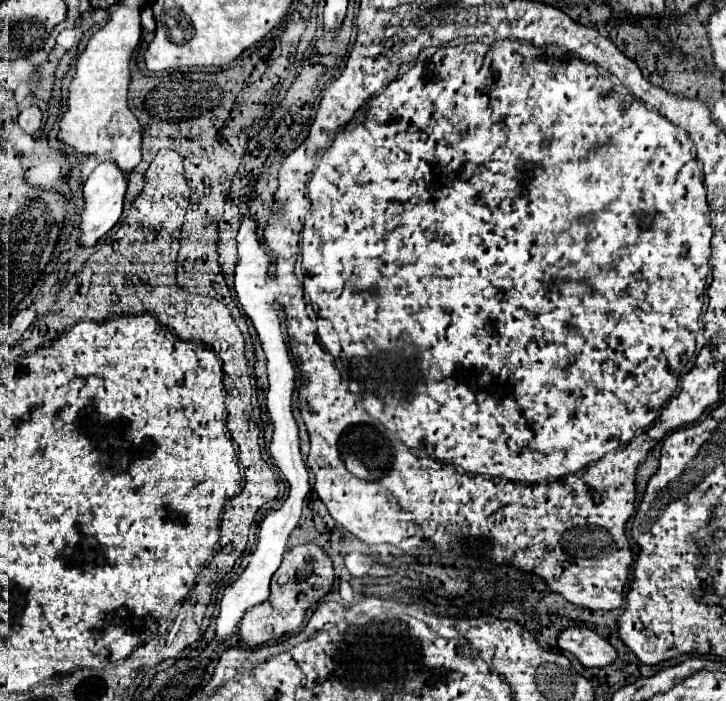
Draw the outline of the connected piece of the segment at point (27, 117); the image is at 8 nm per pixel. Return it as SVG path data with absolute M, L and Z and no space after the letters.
M31 106L31 108L21 110L17 122L19 122L19 126L21 126L27 134L35 134L35 132L41 128L41 118L43 118L41 110L39 110L37 106Z

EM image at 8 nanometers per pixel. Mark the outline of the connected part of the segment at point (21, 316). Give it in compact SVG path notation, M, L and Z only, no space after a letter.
M27 308L27 310L21 310L9 324L9 334L7 334L7 344L15 344L21 340L21 336L25 334L25 330L33 324L37 312Z

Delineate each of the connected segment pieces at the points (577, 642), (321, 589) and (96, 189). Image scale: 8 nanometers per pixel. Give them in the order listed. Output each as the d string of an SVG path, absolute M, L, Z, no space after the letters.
M567 628L559 636L559 648L571 652L583 666L601 668L617 658L617 650L589 628Z
M305 544L287 550L279 570L273 574L271 596L243 616L239 640L245 646L255 648L267 642L275 642L289 632L297 632L305 620L307 610L315 602L319 602L329 590L331 590L331 558L319 546Z
M101 162L101 166L97 166L93 174L87 178L87 182L83 184L85 214L81 214L81 238L79 238L83 246L93 246L105 232L109 232L117 224L123 212L123 196L127 190L127 180L129 176L121 174L115 162Z

